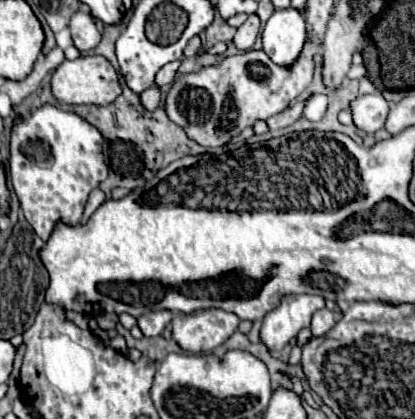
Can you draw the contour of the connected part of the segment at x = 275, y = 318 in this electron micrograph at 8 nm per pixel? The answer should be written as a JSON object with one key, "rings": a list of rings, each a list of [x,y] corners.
{"rings":[[[286,295],[280,305],[264,315],[260,327],[260,341],[270,351],[280,351],[300,329],[310,325],[312,313],[324,309],[320,295]]]}

